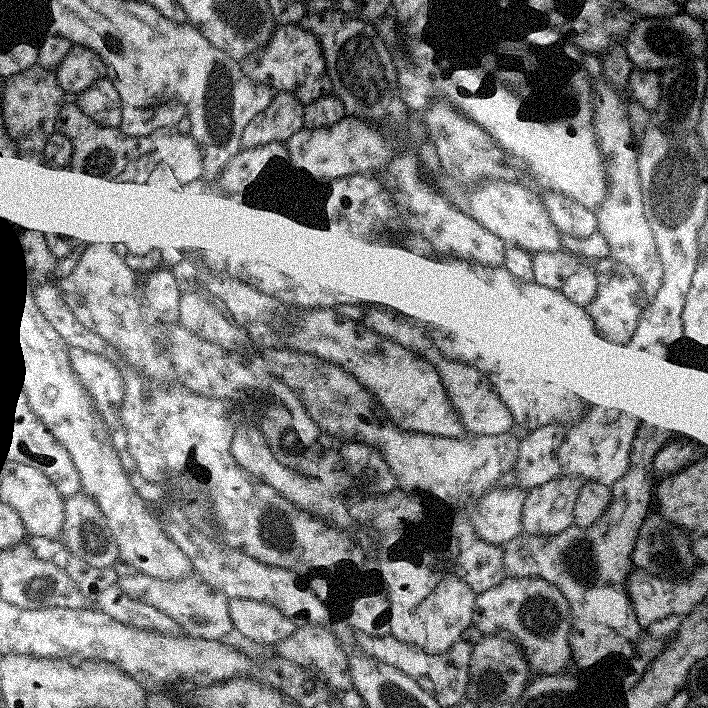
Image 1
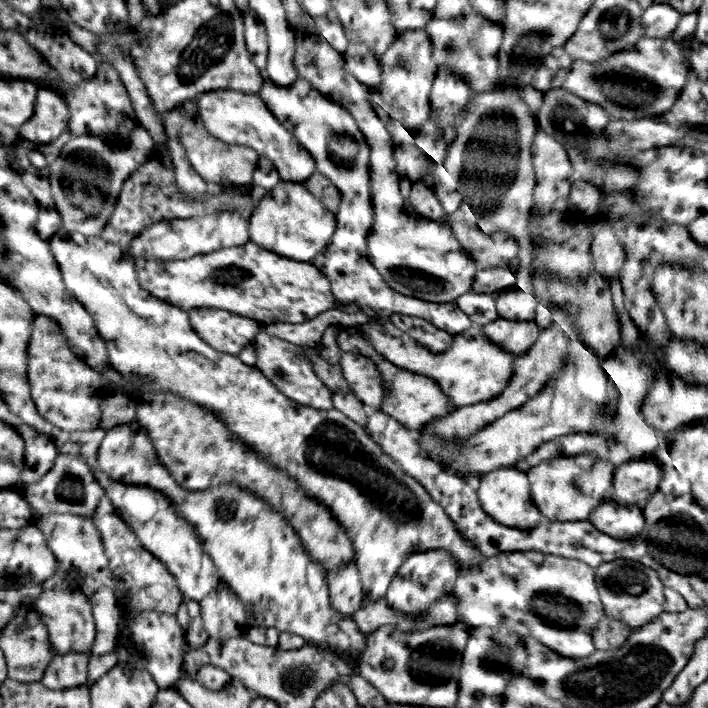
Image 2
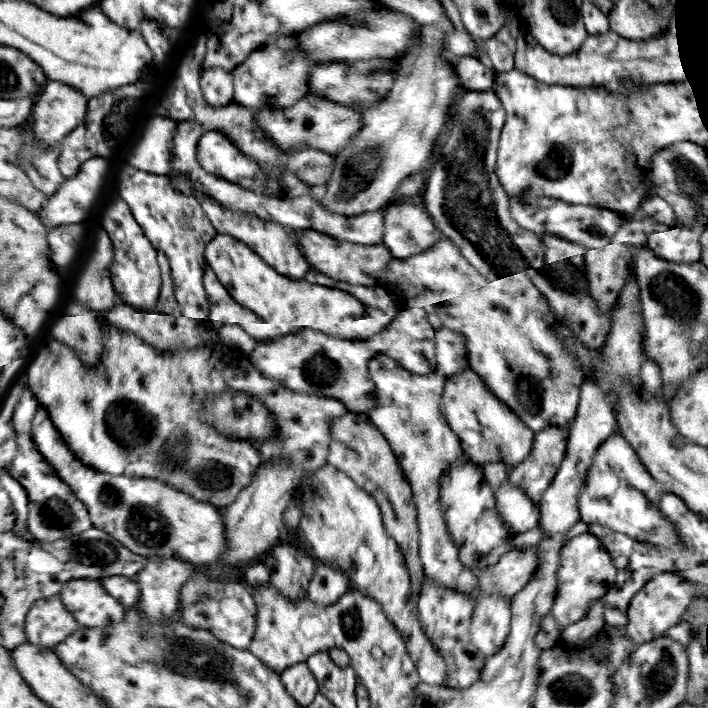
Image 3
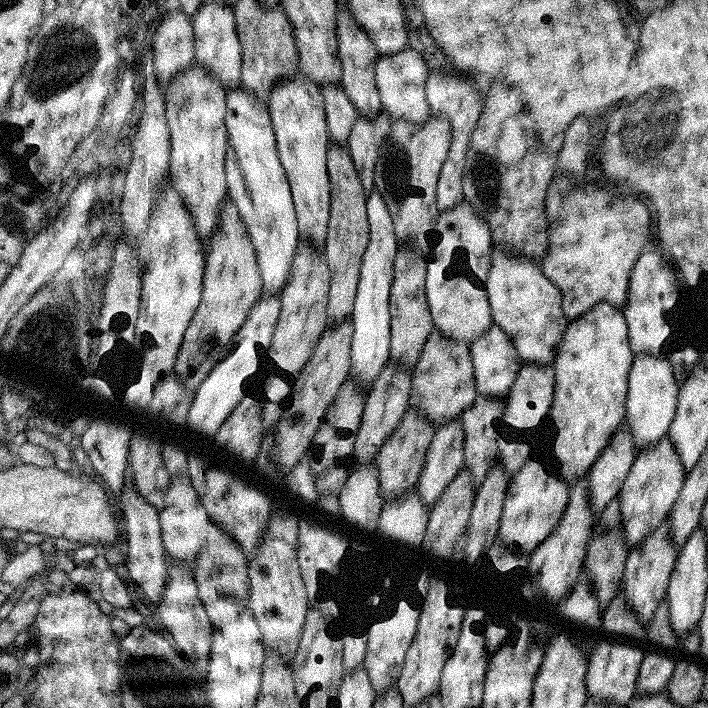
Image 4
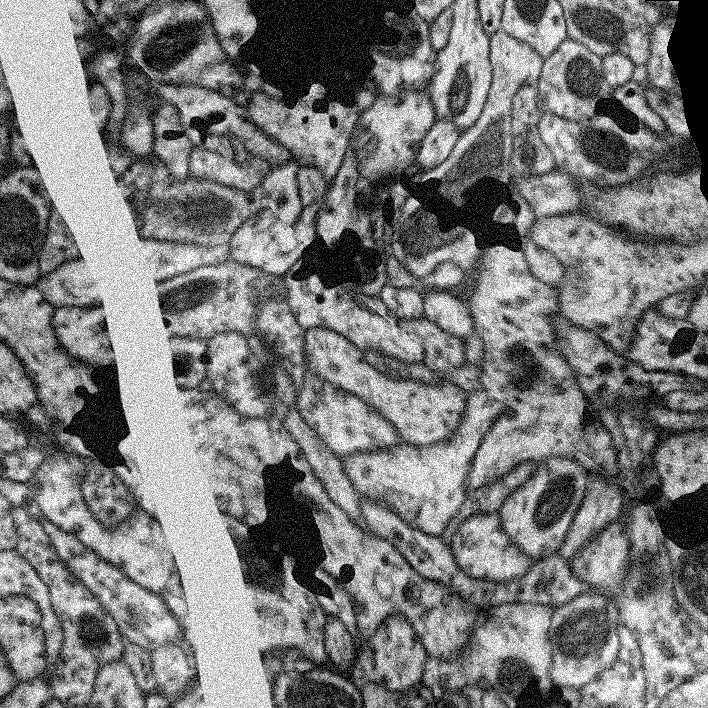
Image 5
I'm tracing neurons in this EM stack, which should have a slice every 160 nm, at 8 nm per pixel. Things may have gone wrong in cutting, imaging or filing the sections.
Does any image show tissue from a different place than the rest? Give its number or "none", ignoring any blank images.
4

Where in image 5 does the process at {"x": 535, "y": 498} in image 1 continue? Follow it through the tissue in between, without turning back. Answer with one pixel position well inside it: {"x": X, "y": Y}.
{"x": 542, "y": 507}

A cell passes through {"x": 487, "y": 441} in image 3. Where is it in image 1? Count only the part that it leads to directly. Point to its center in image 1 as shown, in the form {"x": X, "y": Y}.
{"x": 498, "y": 515}

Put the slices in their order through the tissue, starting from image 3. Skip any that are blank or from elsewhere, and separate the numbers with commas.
3, 5, 2, 1

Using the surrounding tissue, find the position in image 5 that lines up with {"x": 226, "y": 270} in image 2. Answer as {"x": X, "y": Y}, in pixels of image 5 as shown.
{"x": 206, "y": 284}

